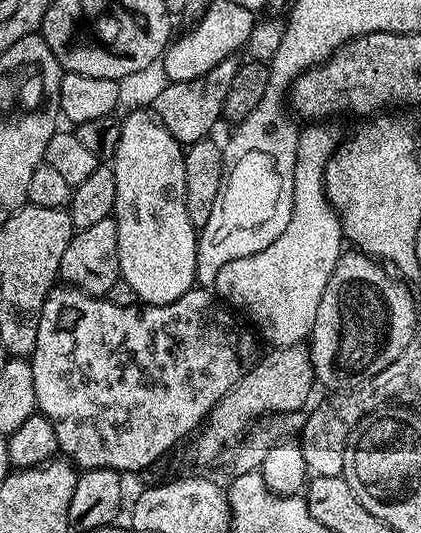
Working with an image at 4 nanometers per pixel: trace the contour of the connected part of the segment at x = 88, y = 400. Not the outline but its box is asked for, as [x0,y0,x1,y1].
[29,287,257,474]

